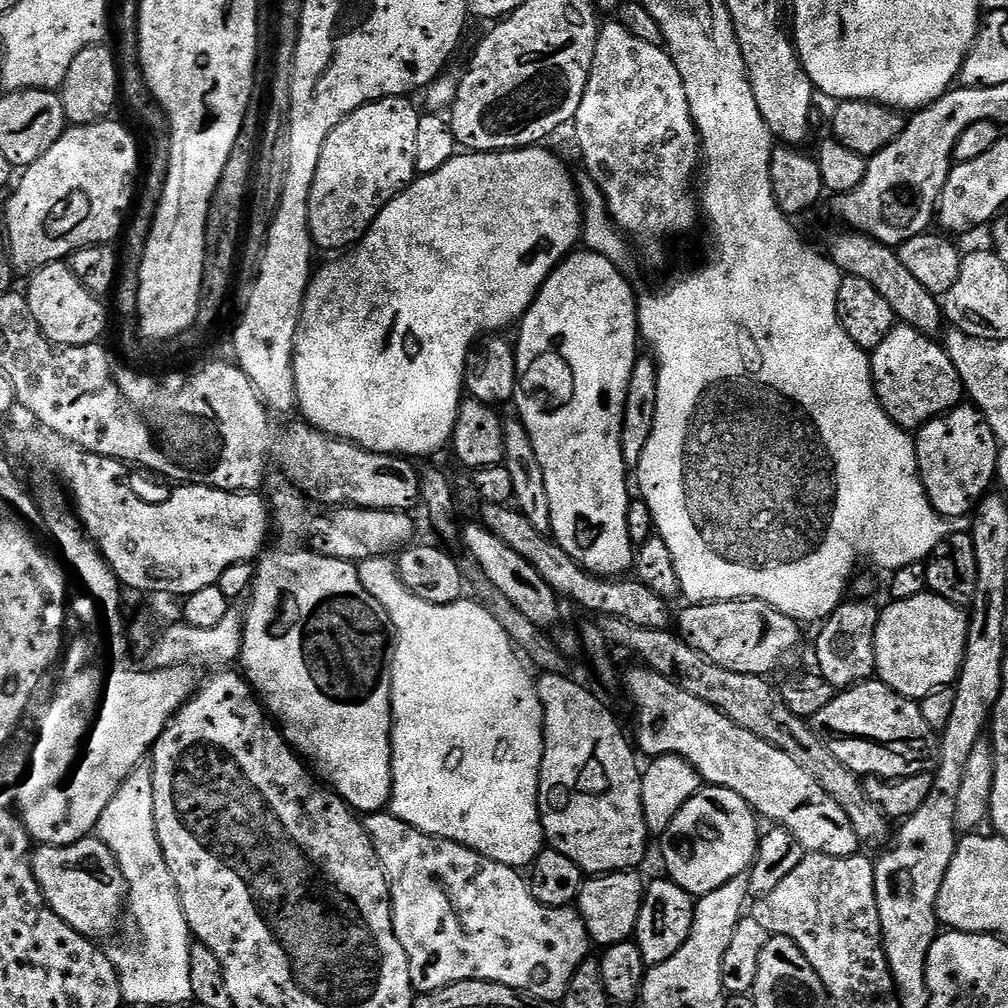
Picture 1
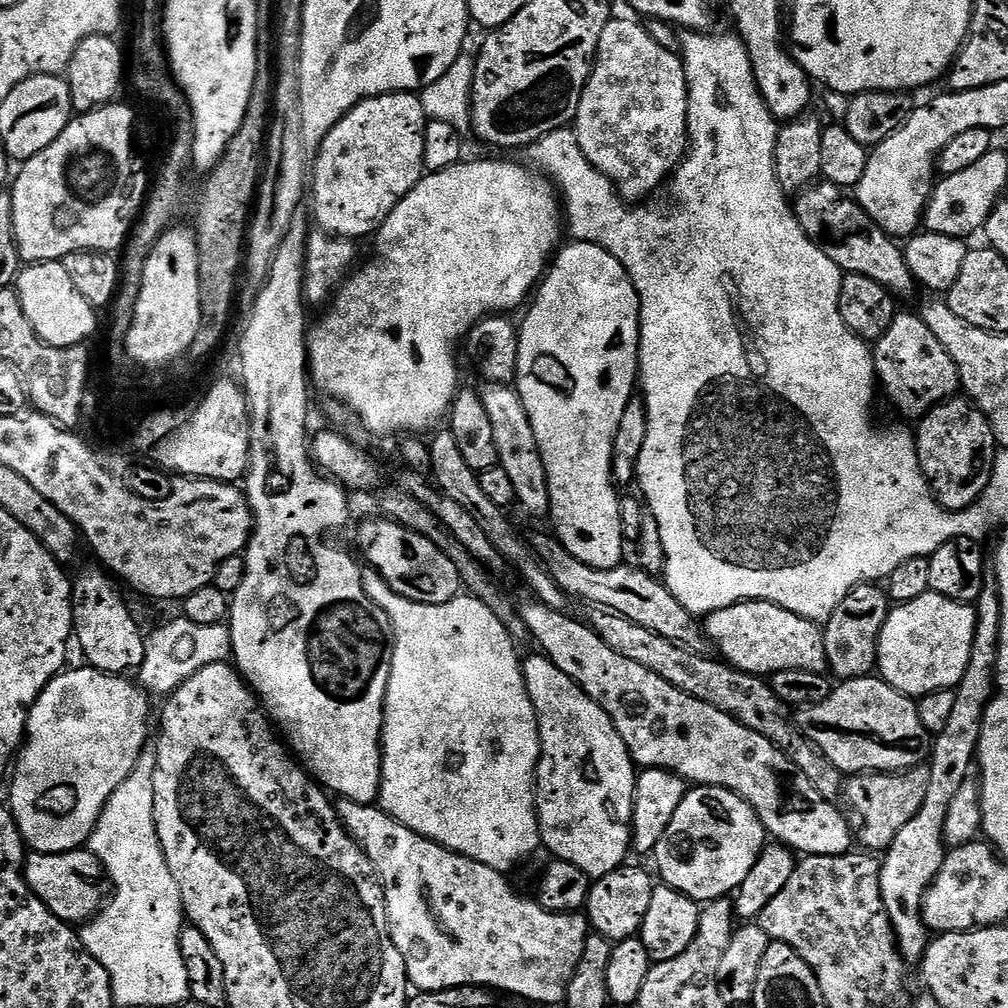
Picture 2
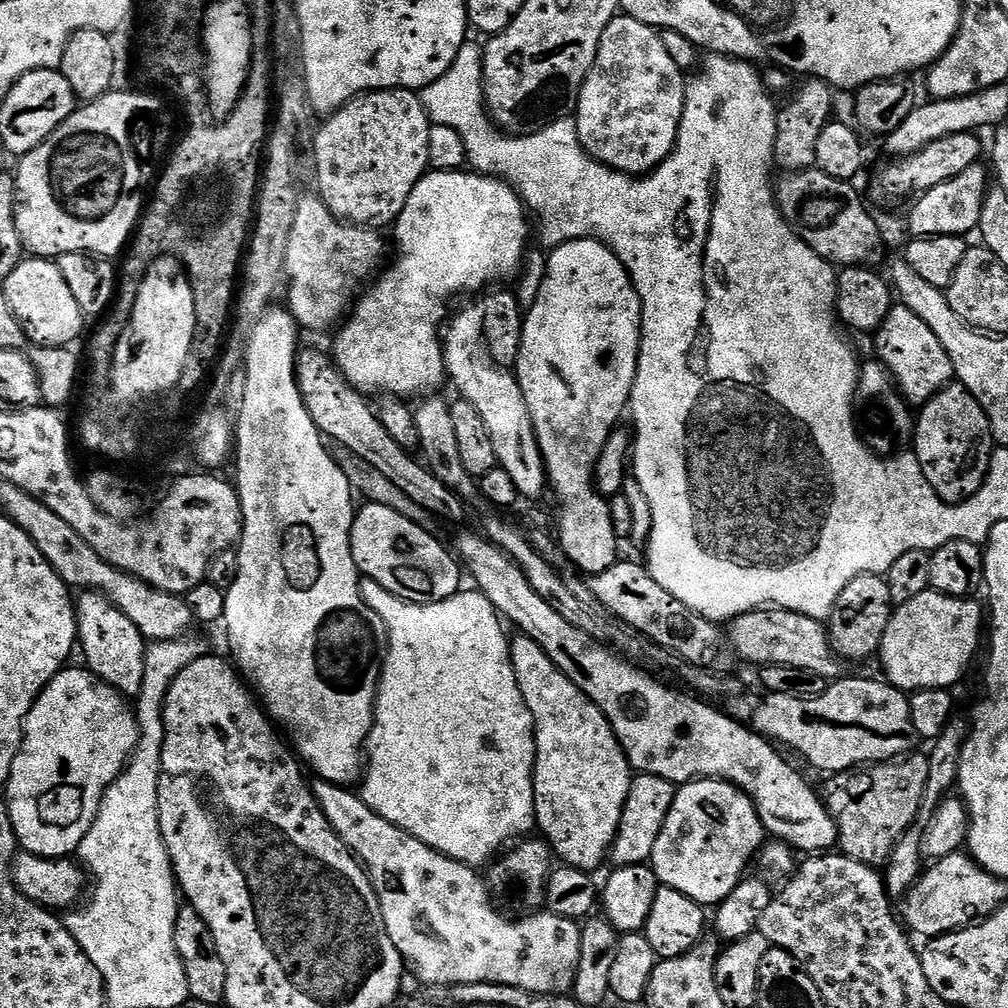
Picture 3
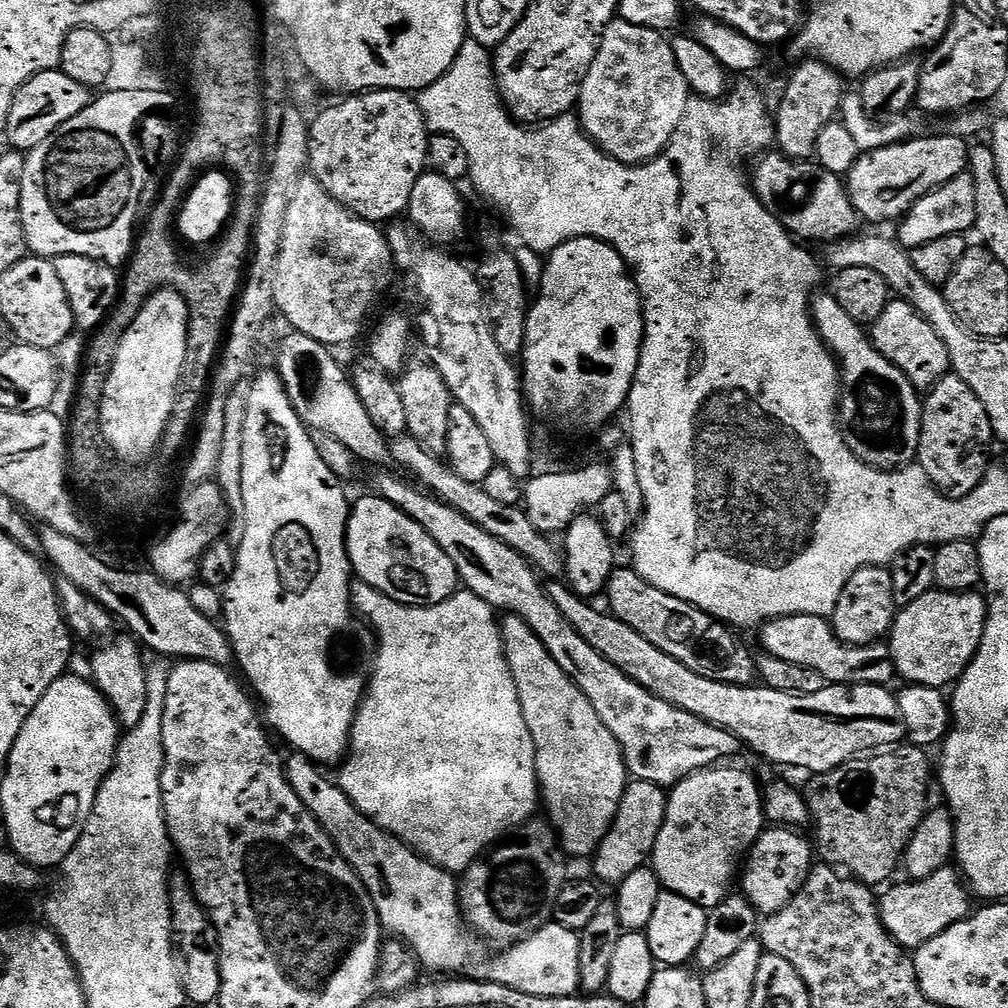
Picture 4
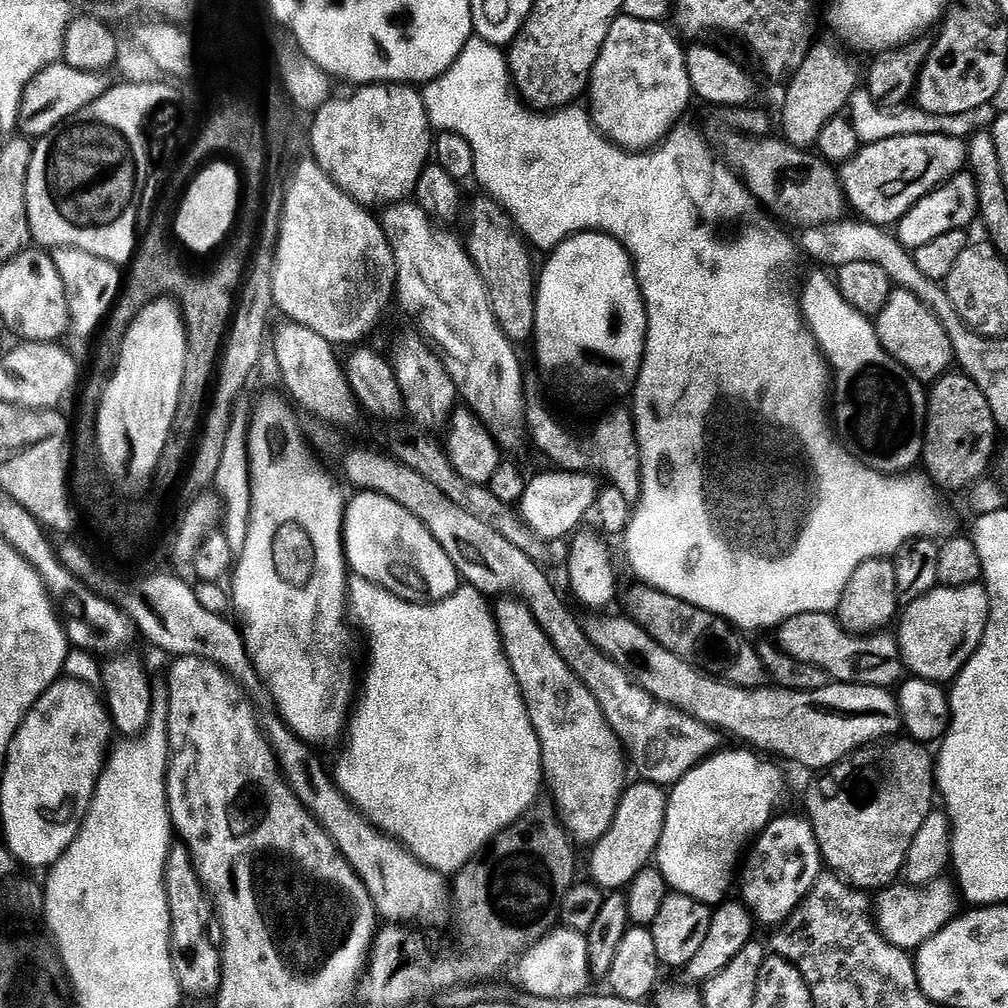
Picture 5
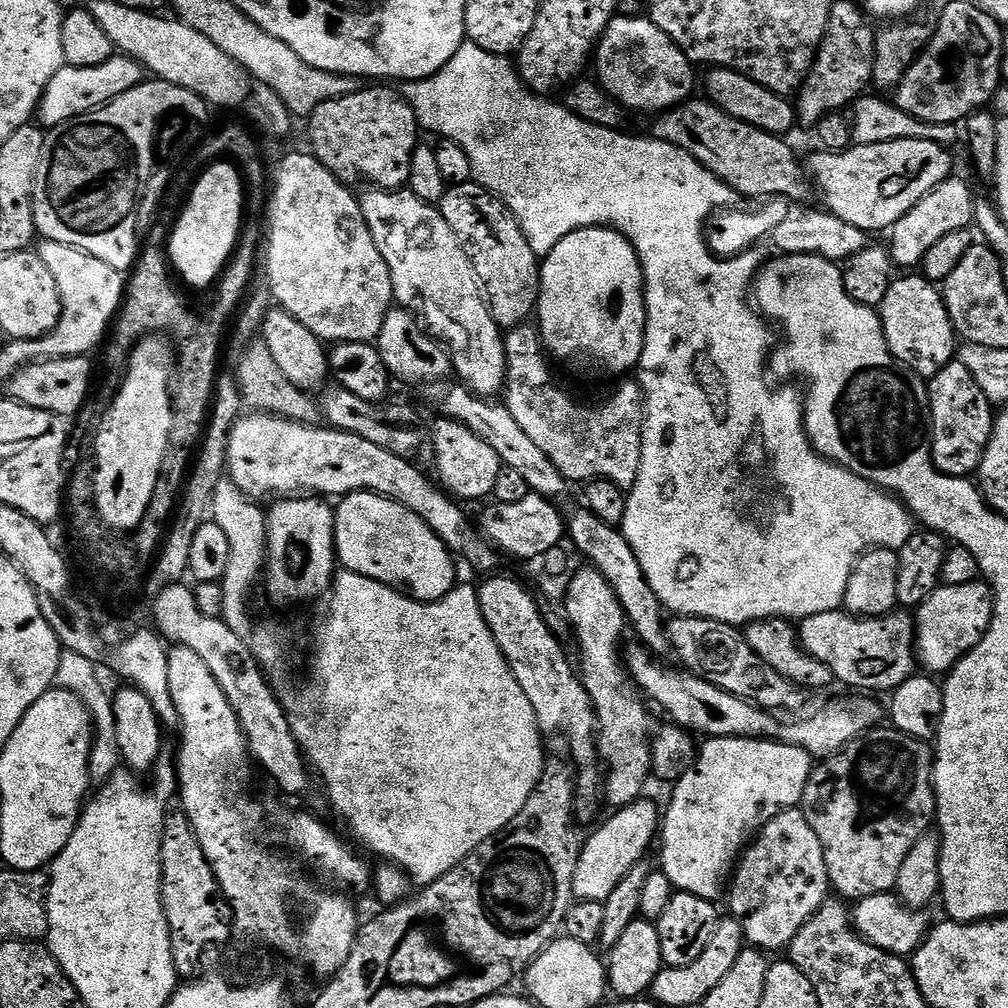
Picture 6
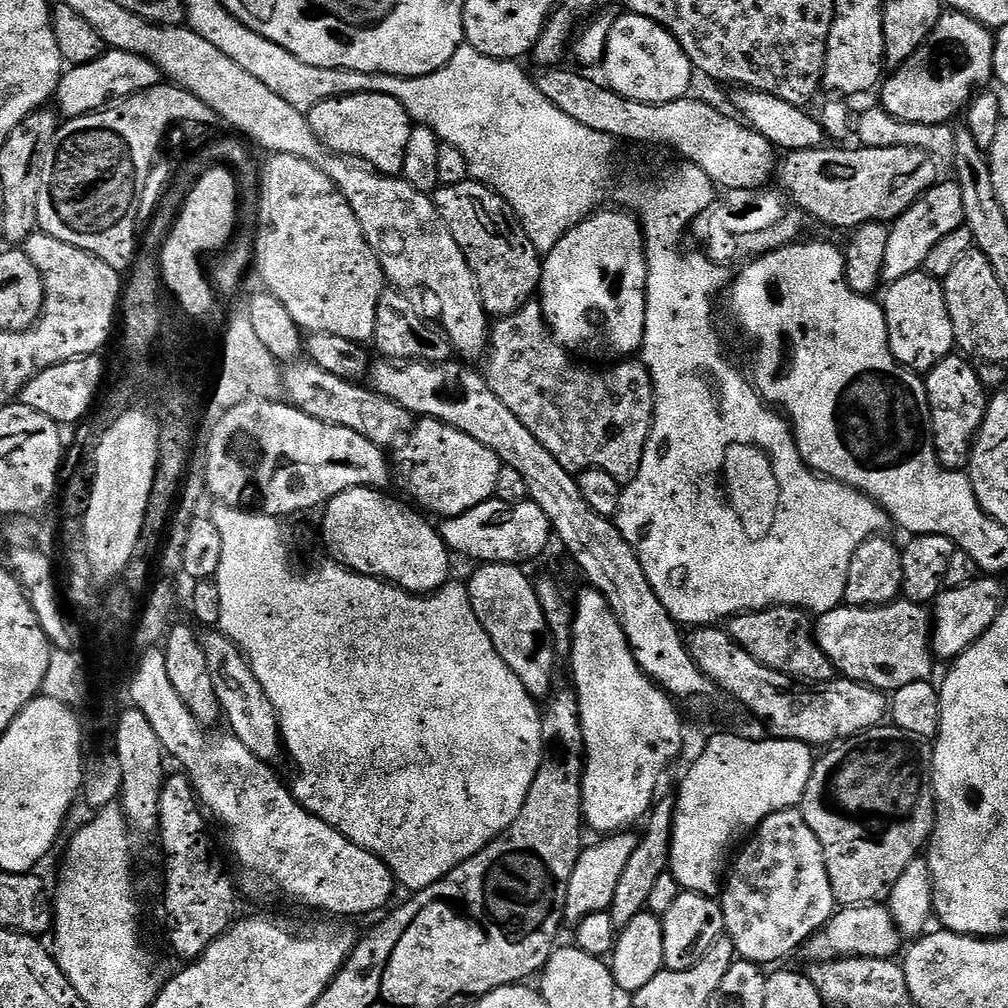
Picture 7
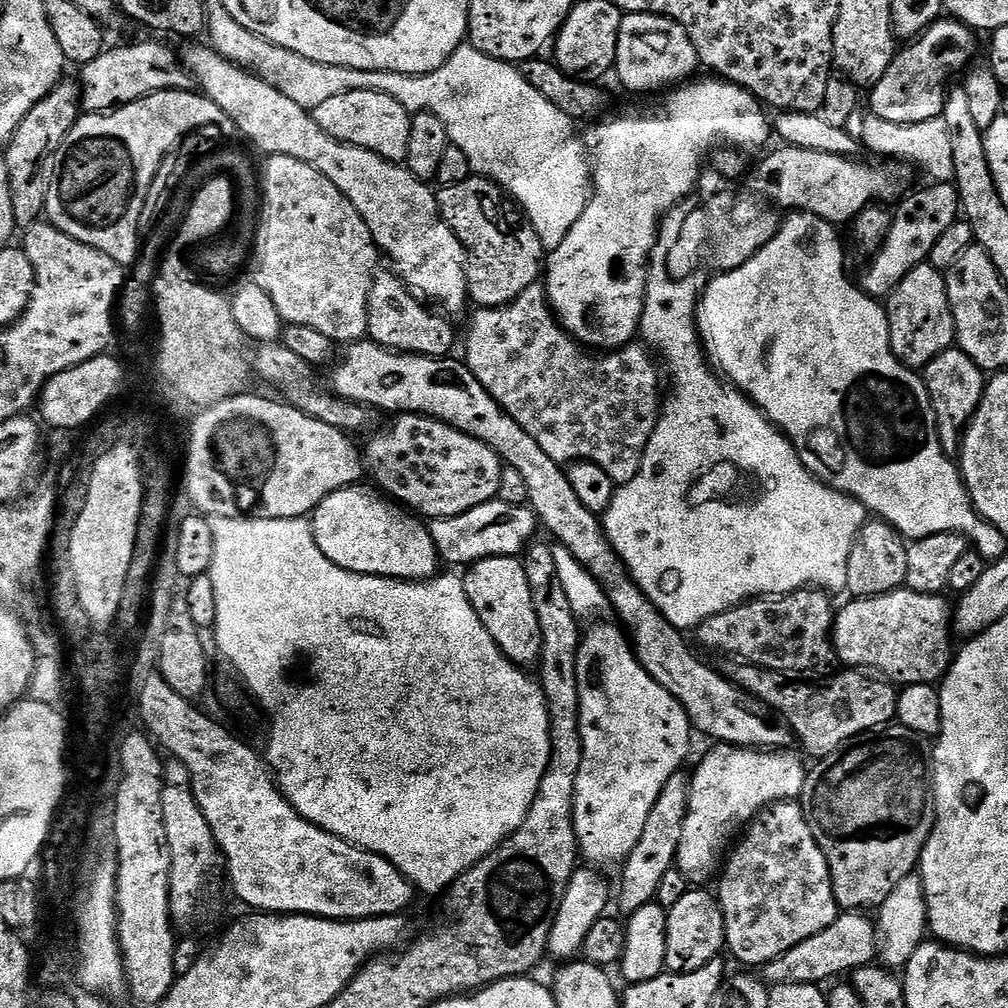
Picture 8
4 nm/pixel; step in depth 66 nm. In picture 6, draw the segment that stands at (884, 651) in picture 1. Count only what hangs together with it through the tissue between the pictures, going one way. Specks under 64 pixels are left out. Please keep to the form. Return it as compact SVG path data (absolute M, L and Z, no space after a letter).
M977 582L966 586L941 586L915 609L916 658L925 673L947 674L957 662L978 646L992 621L994 597L987 583Z

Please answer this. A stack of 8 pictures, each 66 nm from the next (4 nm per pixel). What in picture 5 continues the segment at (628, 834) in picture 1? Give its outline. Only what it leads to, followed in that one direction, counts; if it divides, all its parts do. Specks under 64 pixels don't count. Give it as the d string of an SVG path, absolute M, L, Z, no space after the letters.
M500 598L495 601L494 615L504 653L528 707L530 722L538 734L540 761L544 764L545 777L549 781L552 779L551 799L556 805L556 811L560 813L560 821L564 823L565 830L577 845L594 845L602 838L602 834L606 834L610 822L614 822L620 795L626 787L625 749L617 738L616 731L606 722L594 694L573 674L570 666L566 666L562 654L554 650L554 642L546 638L542 626L534 622L534 614L530 614L527 606L515 598Z

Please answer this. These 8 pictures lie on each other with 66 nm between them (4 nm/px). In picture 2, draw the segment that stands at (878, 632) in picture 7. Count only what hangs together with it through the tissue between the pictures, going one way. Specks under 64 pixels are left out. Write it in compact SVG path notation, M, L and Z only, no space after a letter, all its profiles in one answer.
M743 600L741 604L726 606L722 610L712 612L703 621L702 631L725 661L738 671L750 675L771 678L774 674L786 670L806 670L807 672L828 672L828 659L821 625L814 620L807 620L790 610L765 600Z

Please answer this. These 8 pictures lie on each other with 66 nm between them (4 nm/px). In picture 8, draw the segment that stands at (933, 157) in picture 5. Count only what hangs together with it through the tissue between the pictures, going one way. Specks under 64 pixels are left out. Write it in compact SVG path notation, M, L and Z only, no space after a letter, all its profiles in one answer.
M779 146L773 150L769 156L764 156L756 165L749 167L746 172L746 181L748 180L748 186L746 186L747 191L752 193L755 197L759 198L761 201L766 202L769 200L769 205L775 206L780 210L791 210L794 212L809 212L814 214L818 218L823 220L828 220L830 223L843 226L847 225L849 222L855 220L856 215L859 214L863 208L873 207L877 202L888 202L884 200L893 200L893 202L899 201L901 198L907 197L909 195L910 189L913 187L912 184L912 172L914 173L913 165L907 162L872 162L876 164L863 164L863 159L853 158L851 156L839 156L838 154L822 154L818 150L802 150L801 148L794 148L791 146Z

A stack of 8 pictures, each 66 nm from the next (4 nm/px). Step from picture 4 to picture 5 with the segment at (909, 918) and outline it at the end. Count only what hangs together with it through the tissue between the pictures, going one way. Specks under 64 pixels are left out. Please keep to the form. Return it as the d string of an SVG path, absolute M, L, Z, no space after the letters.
M941 878L933 884L913 888L907 882L897 882L879 889L874 896L874 919L885 940L905 950L918 950L934 934L938 934L957 915L957 891L951 879Z

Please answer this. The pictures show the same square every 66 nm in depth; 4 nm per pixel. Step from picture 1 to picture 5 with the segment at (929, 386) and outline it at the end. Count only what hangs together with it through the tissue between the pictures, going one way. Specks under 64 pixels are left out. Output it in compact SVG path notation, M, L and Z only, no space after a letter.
M893 287L890 302L886 302L886 306L882 306L882 310L874 318L874 323L886 354L890 354L890 358L894 358L914 378L918 378L921 384L931 385L953 367L954 357L948 331L944 329L940 319L932 313L927 305L914 294L907 292L905 288Z

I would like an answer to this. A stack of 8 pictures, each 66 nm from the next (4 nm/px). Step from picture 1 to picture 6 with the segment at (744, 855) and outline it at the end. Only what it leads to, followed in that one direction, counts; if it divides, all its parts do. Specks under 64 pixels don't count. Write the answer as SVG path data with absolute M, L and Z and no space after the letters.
M719 736L709 737L701 745L697 756L695 757L694 763L687 772L675 783L675 788L670 804L665 809L660 831L660 843L662 842L662 852L660 854L661 871L665 872L668 878L670 878L673 887L677 891L693 893L696 897L706 898L707 900L717 901L718 896L725 891L729 876L740 858L743 850L747 847L747 844L751 841L751 838L761 828L769 823L774 817L780 812L784 812L787 809L795 808L799 805L801 798L804 797L805 788L808 785L809 778L812 776L814 771L814 758L809 754L808 751L802 750L801 747L794 746L793 744L785 744L781 740L769 740L766 738L757 737L739 737L739 736Z

